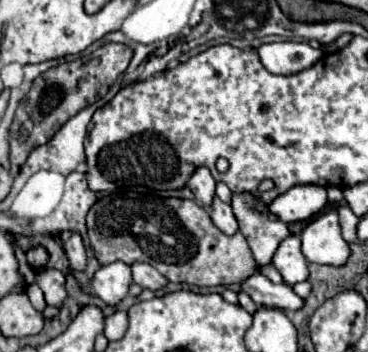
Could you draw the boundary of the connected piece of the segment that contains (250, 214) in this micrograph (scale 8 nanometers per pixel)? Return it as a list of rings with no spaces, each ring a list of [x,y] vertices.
[[[247,194],[233,196],[233,212],[235,216],[239,216],[241,234],[247,238],[249,248],[253,250],[253,256],[261,266],[259,272],[276,284],[284,283],[280,273],[271,264],[271,258],[277,252],[279,244],[289,236],[289,228],[285,224],[273,224],[267,218],[269,208],[261,200],[255,200]]]

